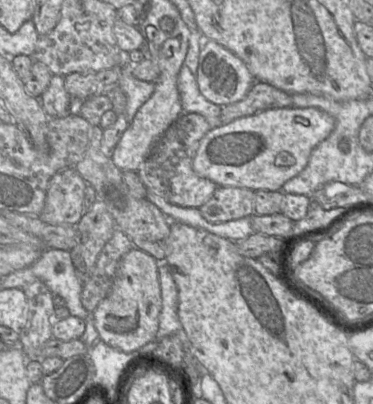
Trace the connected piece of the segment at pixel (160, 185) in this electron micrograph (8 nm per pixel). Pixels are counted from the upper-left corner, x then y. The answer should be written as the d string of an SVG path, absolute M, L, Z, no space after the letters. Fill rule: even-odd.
M184 112L155 143L138 169L138 175L147 191L181 207L199 208L206 203L219 186L195 173L192 161L199 142L211 128L203 115Z

